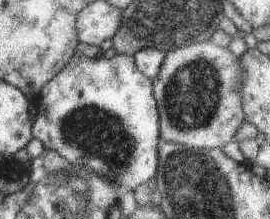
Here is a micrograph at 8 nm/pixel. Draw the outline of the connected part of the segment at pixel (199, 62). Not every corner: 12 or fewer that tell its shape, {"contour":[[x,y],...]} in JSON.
{"contour":[[210,40],[153,77],[160,137],[220,148],[244,123],[241,73]]}

